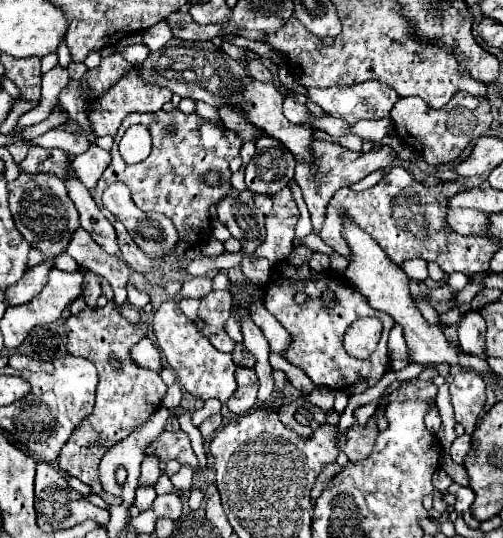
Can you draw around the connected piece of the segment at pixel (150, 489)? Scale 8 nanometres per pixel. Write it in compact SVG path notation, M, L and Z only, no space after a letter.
M140 486L138 488L138 494L136 494L136 504L138 504L138 510L148 510L152 506L152 500L156 498L156 492L154 492L154 486Z

